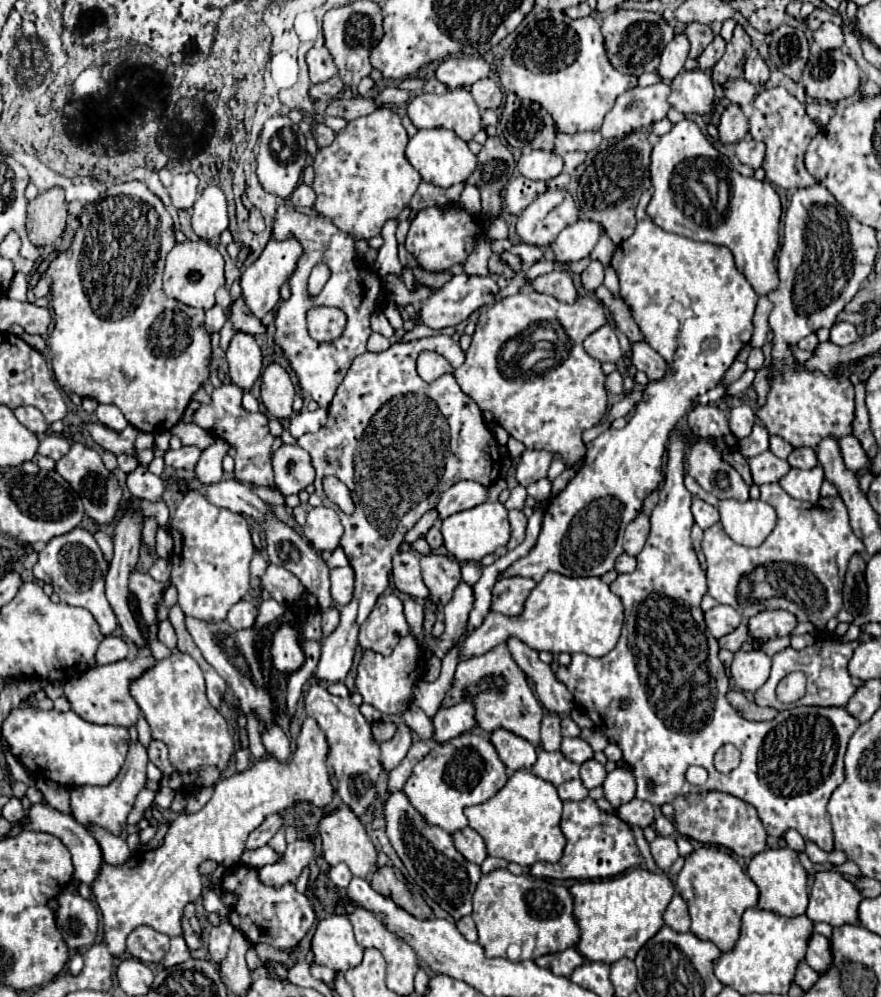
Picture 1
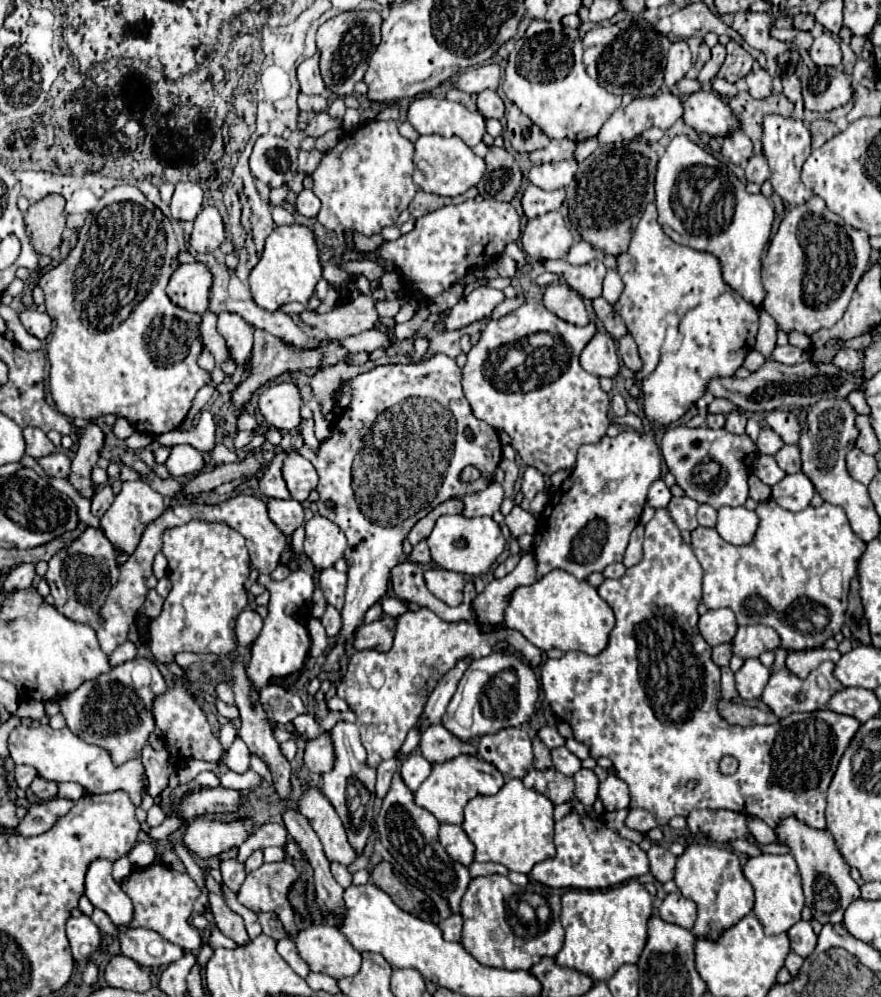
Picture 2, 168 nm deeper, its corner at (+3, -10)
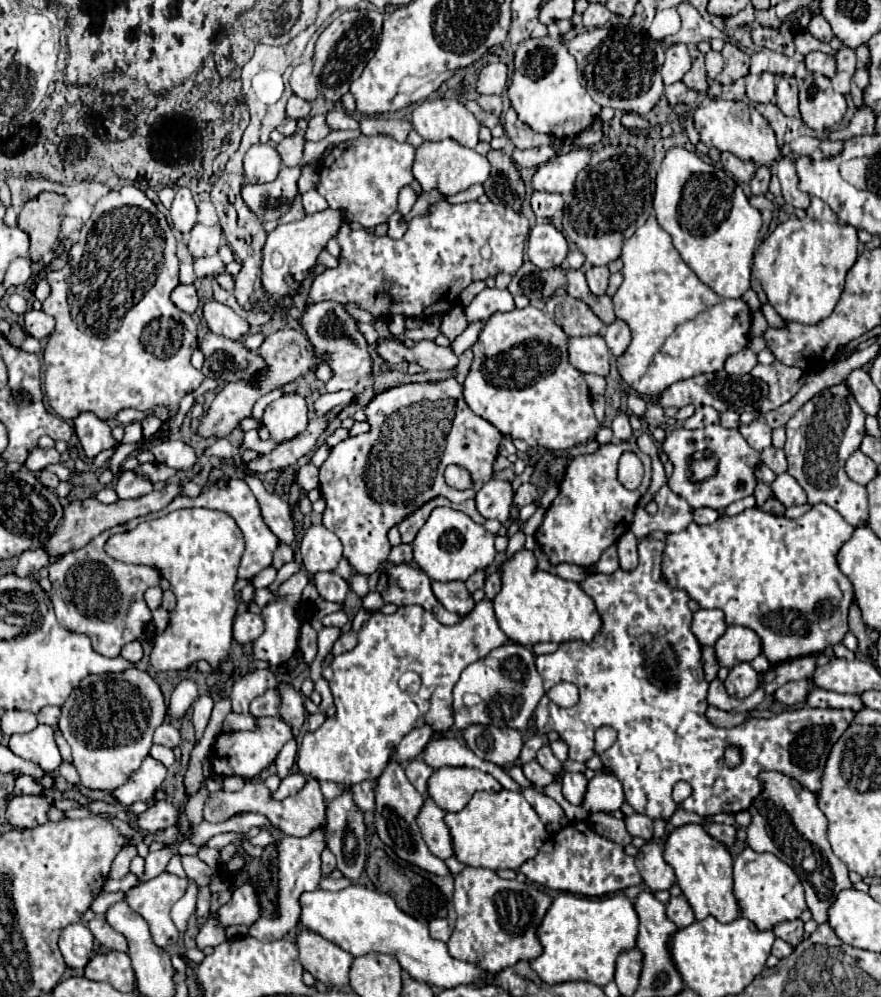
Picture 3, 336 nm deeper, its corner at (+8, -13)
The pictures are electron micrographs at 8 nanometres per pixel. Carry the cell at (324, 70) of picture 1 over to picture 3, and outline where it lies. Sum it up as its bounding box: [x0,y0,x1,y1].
[290,63,318,101]

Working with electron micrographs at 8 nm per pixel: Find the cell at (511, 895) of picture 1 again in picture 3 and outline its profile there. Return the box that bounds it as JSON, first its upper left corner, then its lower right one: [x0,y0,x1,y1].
[448,867,552,973]

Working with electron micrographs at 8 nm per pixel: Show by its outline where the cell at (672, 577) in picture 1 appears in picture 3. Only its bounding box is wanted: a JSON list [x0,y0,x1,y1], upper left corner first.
[536,537,854,821]

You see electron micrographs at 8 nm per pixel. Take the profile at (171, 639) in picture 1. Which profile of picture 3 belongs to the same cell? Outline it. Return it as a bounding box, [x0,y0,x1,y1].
[106,509,244,687]

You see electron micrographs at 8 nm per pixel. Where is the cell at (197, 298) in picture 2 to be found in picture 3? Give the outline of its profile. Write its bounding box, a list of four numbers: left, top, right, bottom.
[172,285,200,313]

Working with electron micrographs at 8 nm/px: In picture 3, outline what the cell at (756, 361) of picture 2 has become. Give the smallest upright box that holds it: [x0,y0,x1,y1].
[724,347,758,375]

